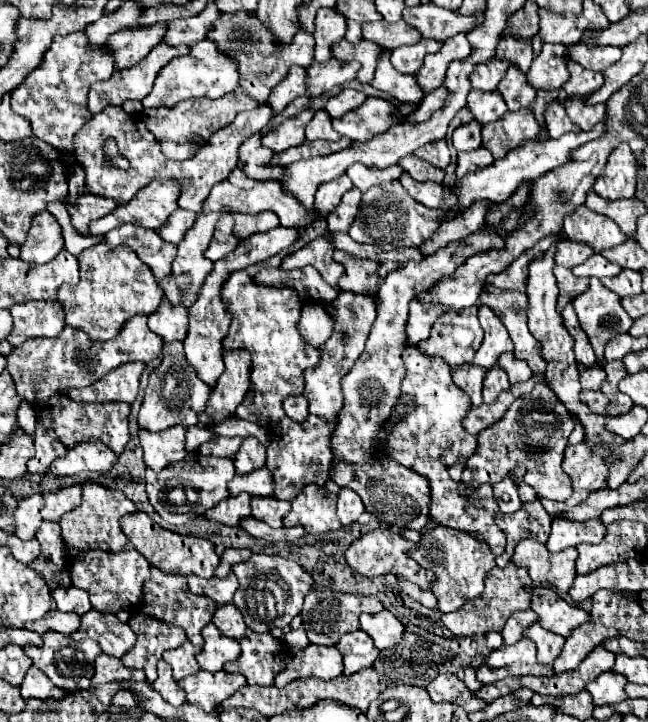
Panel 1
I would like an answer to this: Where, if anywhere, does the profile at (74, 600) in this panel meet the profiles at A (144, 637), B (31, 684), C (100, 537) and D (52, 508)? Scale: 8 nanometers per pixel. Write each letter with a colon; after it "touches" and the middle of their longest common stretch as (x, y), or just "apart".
A: apart
B: apart
C: apart
D: apart

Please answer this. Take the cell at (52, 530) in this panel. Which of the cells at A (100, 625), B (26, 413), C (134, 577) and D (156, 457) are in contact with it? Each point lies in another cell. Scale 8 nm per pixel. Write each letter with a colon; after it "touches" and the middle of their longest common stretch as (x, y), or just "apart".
A: apart
B: apart
C: touches (70, 575)
D: apart

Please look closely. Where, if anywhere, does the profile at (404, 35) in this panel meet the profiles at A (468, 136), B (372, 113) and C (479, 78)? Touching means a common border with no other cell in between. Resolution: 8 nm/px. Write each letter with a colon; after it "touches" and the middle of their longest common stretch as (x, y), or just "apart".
A: apart
B: apart
C: apart

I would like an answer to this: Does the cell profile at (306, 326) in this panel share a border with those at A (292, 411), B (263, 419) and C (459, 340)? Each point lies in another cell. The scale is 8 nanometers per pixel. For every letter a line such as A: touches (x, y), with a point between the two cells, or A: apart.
A: apart
B: touches (301, 333)
C: apart

